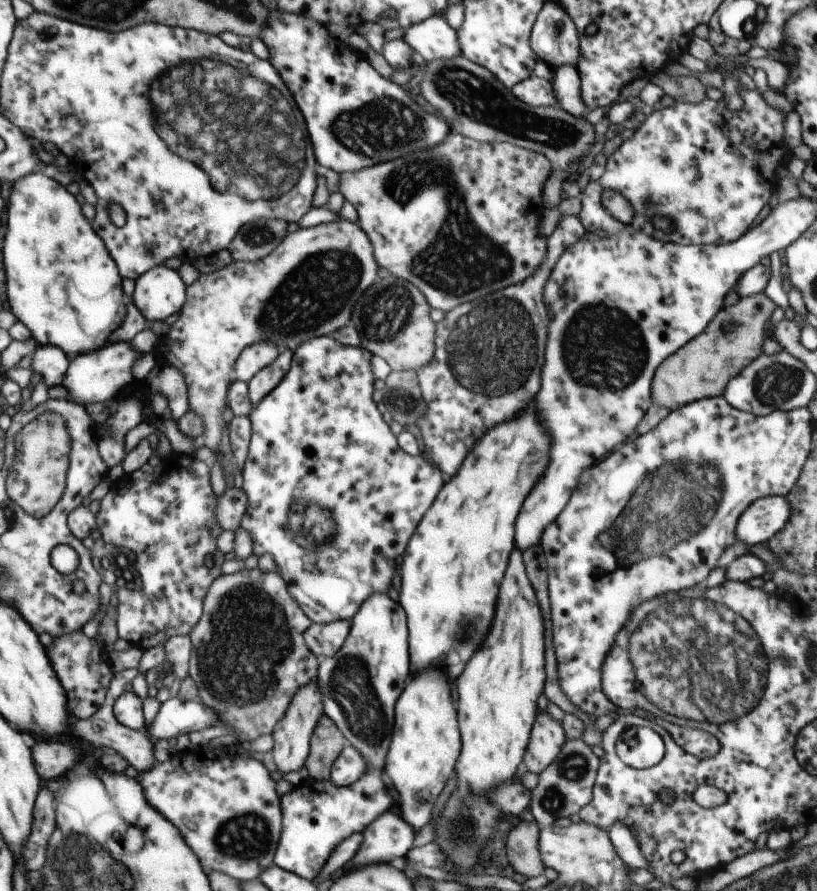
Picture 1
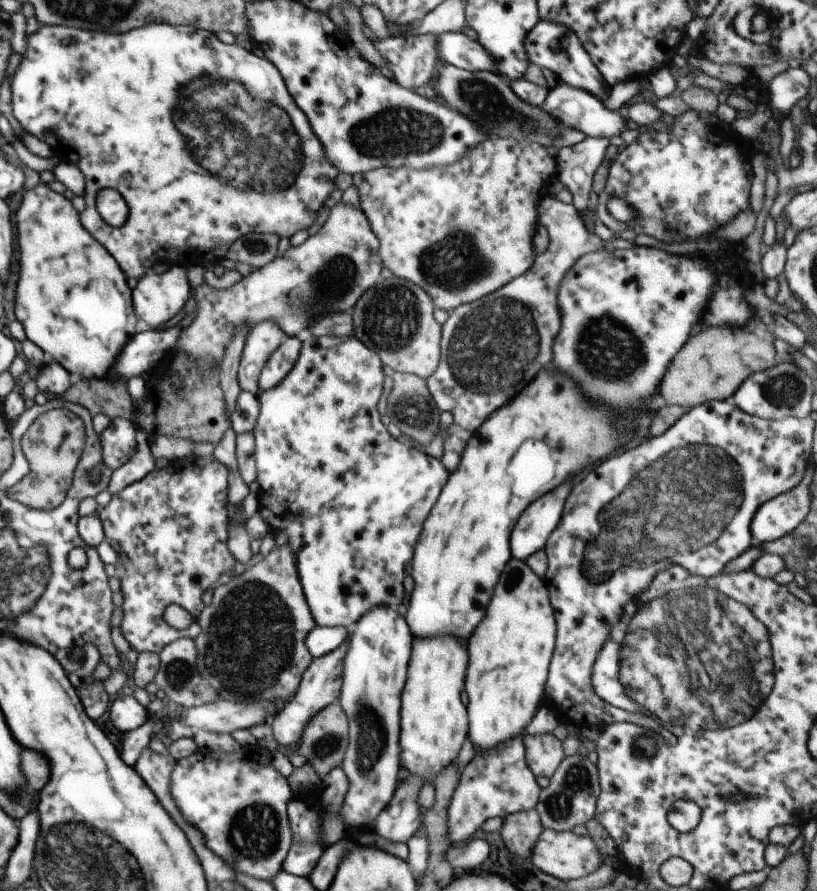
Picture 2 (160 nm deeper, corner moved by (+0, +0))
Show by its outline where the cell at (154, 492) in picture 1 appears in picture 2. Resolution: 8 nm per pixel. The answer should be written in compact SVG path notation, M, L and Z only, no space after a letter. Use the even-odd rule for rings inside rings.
M214 456L177 459L172 467L155 468L141 481L135 482L119 493L113 494L112 500L105 508L99 508L98 518L108 540L114 540L122 548L134 568L133 574L121 579L121 592L124 602L122 633L128 644L136 652L162 652L175 640L186 637L194 640L201 628L197 618L204 610L202 594L208 588L215 588L218 578L228 574L236 564L236 559L226 542L228 542L228 485L229 470ZM169 604L178 604L188 610L193 622L186 629L175 629L164 621L164 609Z

